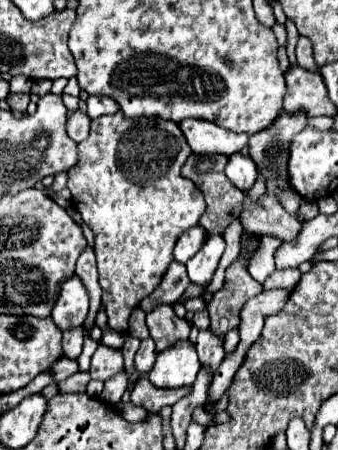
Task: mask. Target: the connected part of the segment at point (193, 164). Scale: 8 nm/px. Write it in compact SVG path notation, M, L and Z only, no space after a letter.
M191 153L191 157L187 159L187 163L183 165L183 171L181 171L203 191L205 201L207 201L207 211L203 213L203 219L199 223L203 229L213 231L213 233L223 233L229 227L229 223L241 215L243 201L245 201L243 191L239 191L235 185L231 185L231 181L225 175L227 159L229 159L227 155L195 155L195 153Z

